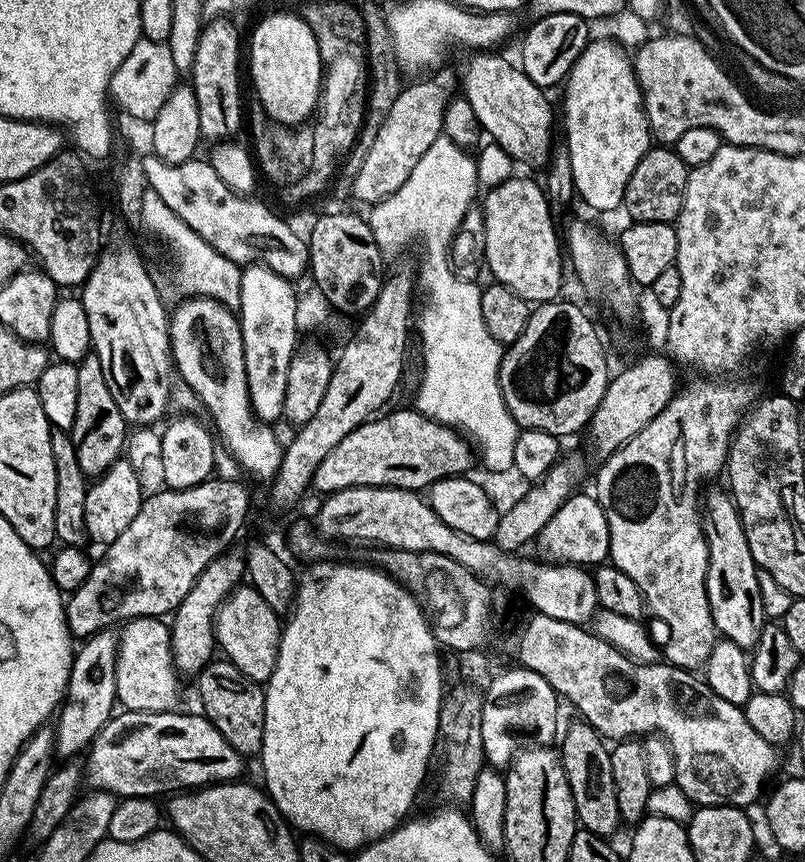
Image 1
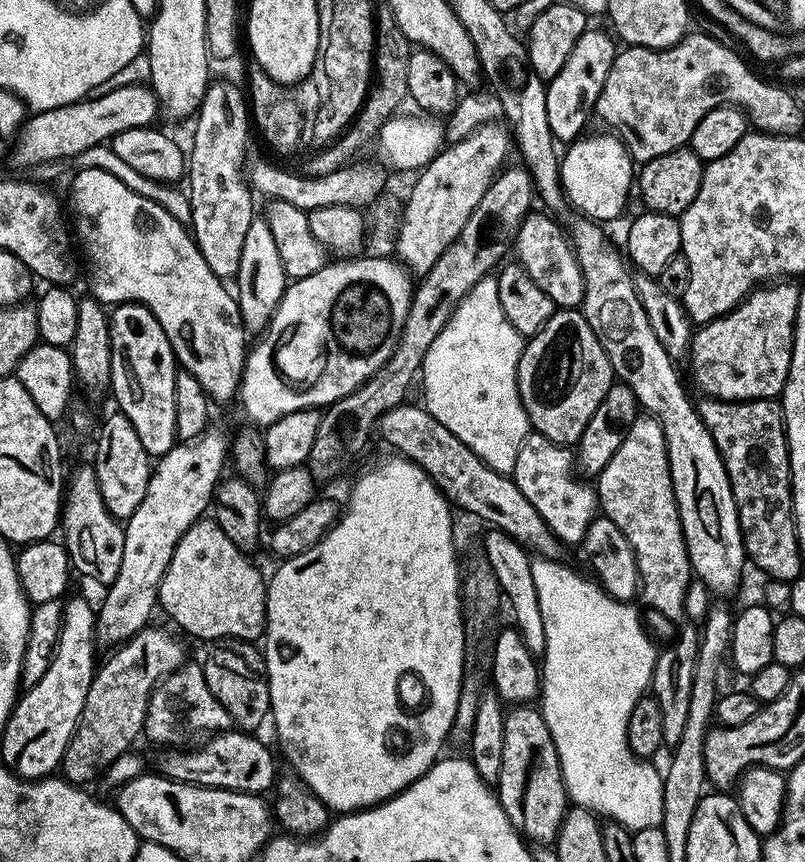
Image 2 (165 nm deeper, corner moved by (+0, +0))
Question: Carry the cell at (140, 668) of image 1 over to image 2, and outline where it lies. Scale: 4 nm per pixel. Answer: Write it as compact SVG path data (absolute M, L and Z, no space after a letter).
M185 662L153 689L152 697L149 698L143 735L149 736L156 744L180 746L187 736L192 736L195 732L219 734L229 731L232 727L230 714L226 714L221 702L214 698L206 684L203 667L193 662Z

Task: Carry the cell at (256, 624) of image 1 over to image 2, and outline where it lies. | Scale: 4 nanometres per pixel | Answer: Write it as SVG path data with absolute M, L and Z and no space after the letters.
M214 518L195 520L182 534L174 554L170 558L170 566L166 566L166 574L160 587L159 607L188 635L198 638L200 642L215 642L222 639L255 641L264 630L264 598L266 584L260 581L260 572L248 561L249 557L218 526Z

